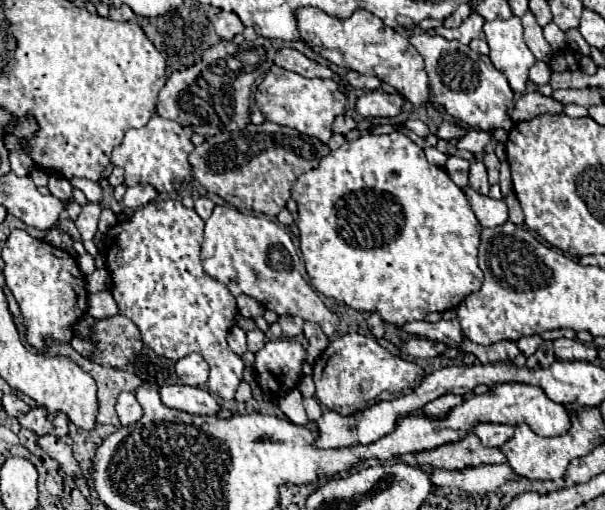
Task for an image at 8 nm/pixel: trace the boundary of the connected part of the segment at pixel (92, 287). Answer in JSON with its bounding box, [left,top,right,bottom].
[85,268,111,294]

